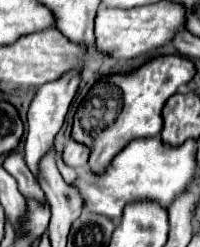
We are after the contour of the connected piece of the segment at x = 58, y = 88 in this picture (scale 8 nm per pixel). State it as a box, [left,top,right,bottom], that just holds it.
[24,73,80,181]

